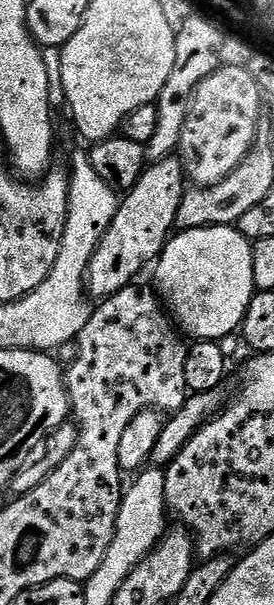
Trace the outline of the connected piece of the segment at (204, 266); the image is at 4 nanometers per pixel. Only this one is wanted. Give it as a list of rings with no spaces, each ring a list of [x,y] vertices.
[[[234,225],[179,230],[158,256],[153,271],[153,282],[169,314],[187,336],[194,335],[190,337],[198,341],[222,341],[225,340],[225,335],[230,335],[233,331],[235,334],[242,326],[251,297],[256,293],[252,281],[252,243],[242,236]]]

